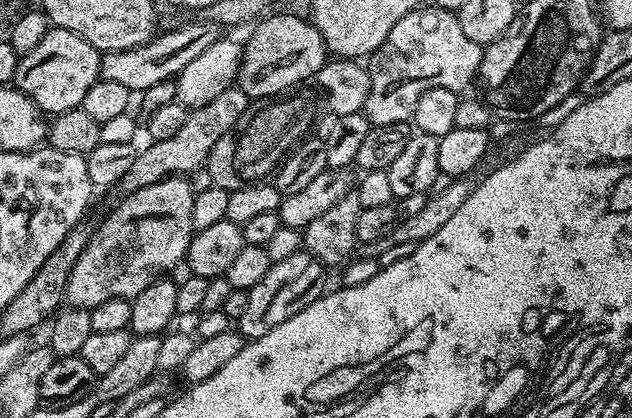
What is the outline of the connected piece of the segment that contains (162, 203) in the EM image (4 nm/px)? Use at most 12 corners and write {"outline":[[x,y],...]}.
{"outline":[[194,192],[123,195],[76,258],[65,303],[133,300],[186,258]]}

